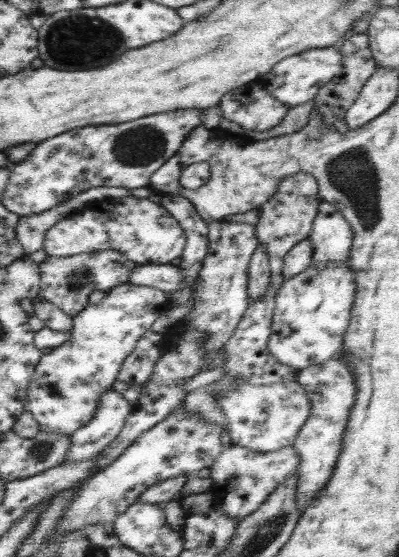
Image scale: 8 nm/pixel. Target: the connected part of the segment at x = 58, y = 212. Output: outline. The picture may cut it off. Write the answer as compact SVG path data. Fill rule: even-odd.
M91 188L87 192L79 193L75 198L43 212L43 214L21 217L16 230L17 239L25 251L24 256L29 256L34 251L42 249L42 240L47 229L56 222L63 220L63 218L69 218L69 216L94 205L95 202L102 202L107 198L111 198L111 188Z

